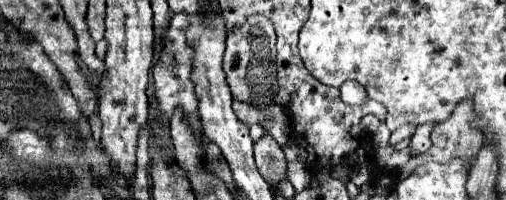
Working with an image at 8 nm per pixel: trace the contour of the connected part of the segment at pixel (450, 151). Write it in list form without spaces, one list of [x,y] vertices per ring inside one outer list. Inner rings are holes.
[[[462,101],[452,117],[432,129],[432,147],[418,155],[416,159],[410,159],[408,165],[400,167],[398,179],[408,177],[416,165],[434,161],[434,163],[450,163],[452,159],[462,159],[466,169],[474,165],[474,159],[482,147],[482,135],[480,131],[474,131],[470,127],[476,113],[472,111],[470,101]]]

